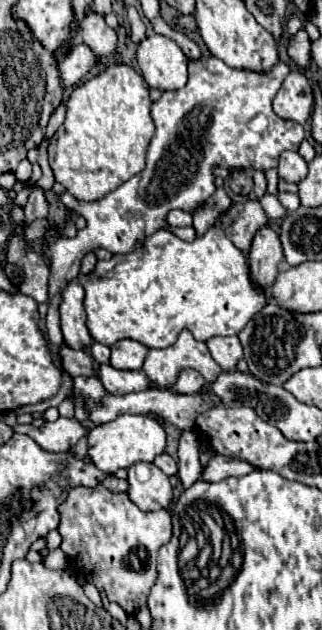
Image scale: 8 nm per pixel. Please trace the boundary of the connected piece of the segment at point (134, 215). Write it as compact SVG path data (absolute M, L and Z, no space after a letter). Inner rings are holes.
M201 56L199 60L189 60L189 82L185 88L175 92L163 92L163 96L151 106L151 118L155 122L155 136L151 138L147 150L147 166L143 172L135 174L131 180L123 182L117 190L109 192L97 202L79 202L69 192L55 194L53 190L43 190L47 200L61 200L67 208L73 208L87 220L87 228L81 230L75 238L57 238L47 246L45 256L49 258L51 276L49 276L49 312L47 312L47 336L51 342L51 352L61 360L59 352L63 346L59 304L61 292L67 284L79 276L81 258L95 250L107 248L113 254L133 252L143 240L155 232L155 228L165 226L165 216L173 208L193 212L201 202L205 202L215 192L215 166L235 166L235 168L257 168L269 170L277 166L279 156L285 150L299 150L305 140L305 130L301 124L279 118L271 102L281 88L283 78L289 74L289 66L279 62L271 72L247 72L233 70L223 60L215 56ZM211 104L209 124L201 140L201 152L193 154L183 144L183 118L195 108ZM249 120L267 120L267 126L261 132L249 128Z

